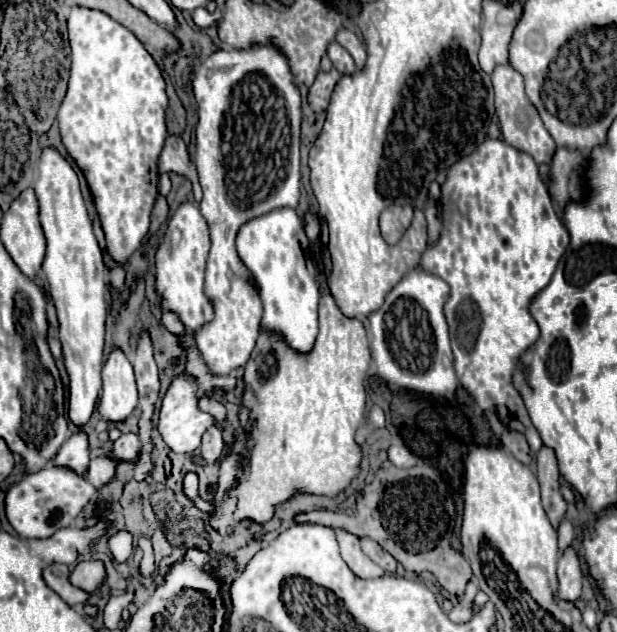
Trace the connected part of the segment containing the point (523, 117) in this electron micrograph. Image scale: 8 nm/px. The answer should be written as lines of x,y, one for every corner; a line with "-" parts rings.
508,64
496,66
492,72
492,86
494,86
496,114
500,120
500,130
502,130
504,142
508,142
510,146
514,146
520,152
530,154
536,164
542,164
542,162
548,164
556,152
556,144
554,144
552,136
546,132
546,128
538,116
538,110
530,104
530,100
524,94
524,78

